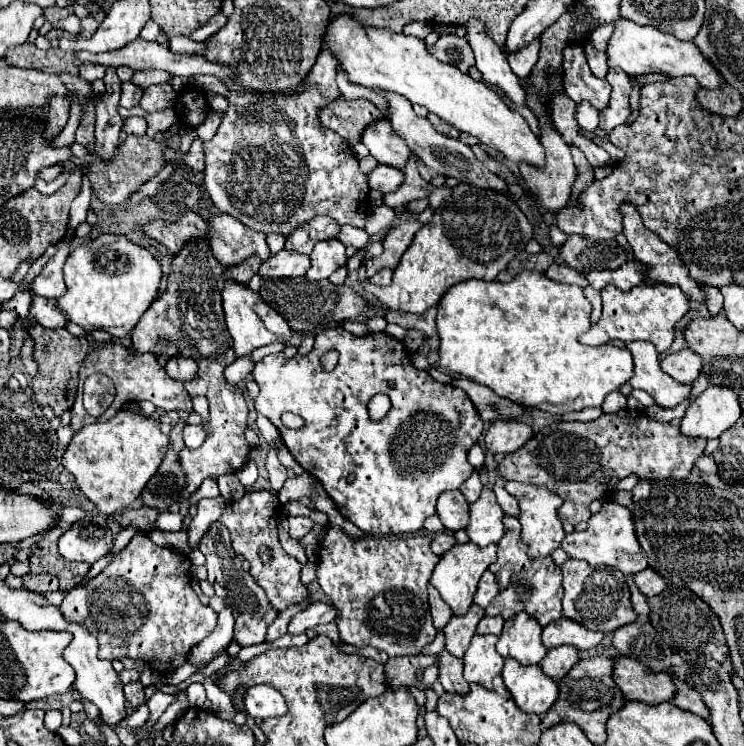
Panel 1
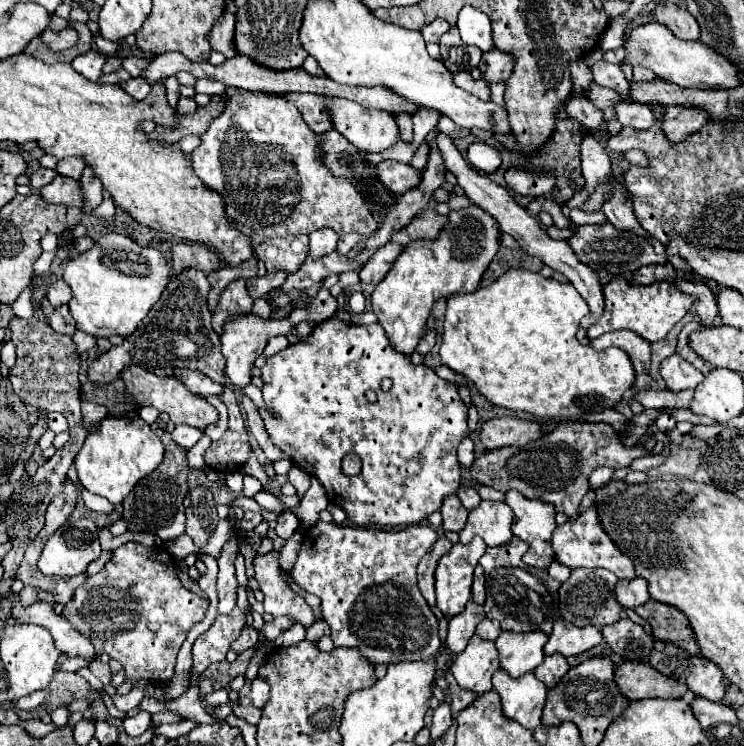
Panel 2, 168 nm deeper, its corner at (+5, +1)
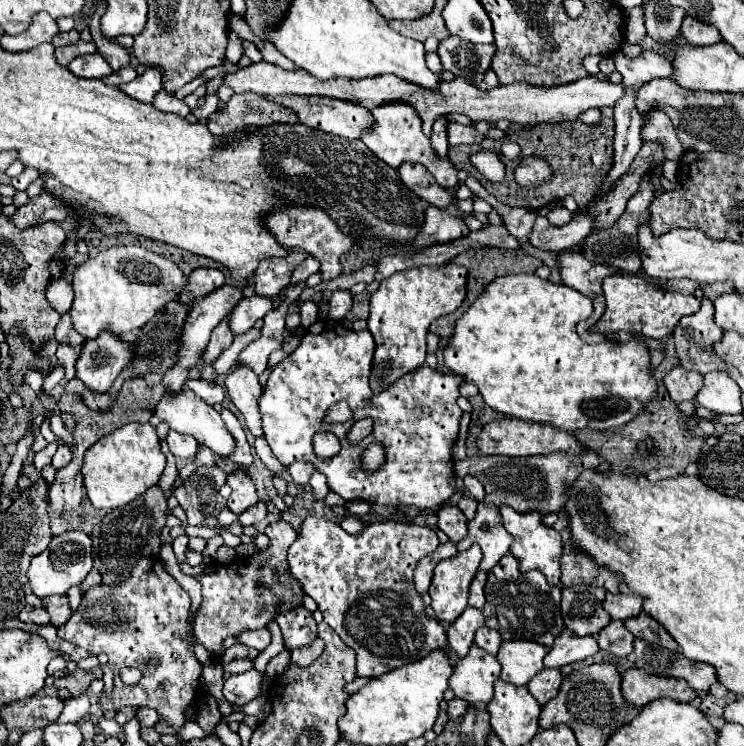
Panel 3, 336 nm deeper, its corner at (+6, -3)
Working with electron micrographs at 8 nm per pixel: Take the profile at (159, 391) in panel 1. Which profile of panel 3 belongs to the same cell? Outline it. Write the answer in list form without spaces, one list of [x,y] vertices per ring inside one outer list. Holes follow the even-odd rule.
[[[189,388],[183,390],[183,394],[163,394],[163,398],[159,400],[155,414],[159,416],[159,420],[167,422],[171,430],[177,430],[181,434],[191,434],[195,436],[201,444],[209,446],[215,454],[219,456],[227,456],[233,448],[235,448],[235,440],[229,434],[229,430],[225,428],[219,412],[215,408],[211,408],[209,404],[205,404],[195,392],[191,392]]]

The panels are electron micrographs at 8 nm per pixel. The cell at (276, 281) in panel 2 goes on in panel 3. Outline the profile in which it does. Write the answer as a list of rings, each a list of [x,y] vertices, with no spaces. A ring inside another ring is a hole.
[[[253,294],[249,298],[239,300],[237,306],[231,312],[231,330],[233,330],[233,334],[247,332],[271,308],[273,308],[273,298],[259,298],[259,294]]]

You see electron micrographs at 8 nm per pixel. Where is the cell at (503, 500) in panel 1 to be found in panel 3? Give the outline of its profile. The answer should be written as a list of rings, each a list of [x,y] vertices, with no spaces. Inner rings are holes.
[[[467,476],[467,478],[465,478],[465,488],[471,492],[471,496],[473,496],[477,502],[483,502],[485,490],[483,490],[483,484],[481,484],[477,478]]]

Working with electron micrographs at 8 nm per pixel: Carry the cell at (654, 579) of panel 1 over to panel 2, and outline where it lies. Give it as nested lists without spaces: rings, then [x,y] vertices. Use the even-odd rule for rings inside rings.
[[[632,578],[632,580],[618,580],[616,588],[616,602],[622,608],[636,608],[642,606],[644,602],[648,602],[648,584],[642,578]]]

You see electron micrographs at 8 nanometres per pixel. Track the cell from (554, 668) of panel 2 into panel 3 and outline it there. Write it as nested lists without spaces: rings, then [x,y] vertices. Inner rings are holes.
[[[543,668],[539,674],[535,674],[535,678],[531,678],[531,682],[527,684],[529,692],[537,698],[537,702],[541,706],[545,706],[551,698],[557,696],[561,686],[561,674],[557,668]]]

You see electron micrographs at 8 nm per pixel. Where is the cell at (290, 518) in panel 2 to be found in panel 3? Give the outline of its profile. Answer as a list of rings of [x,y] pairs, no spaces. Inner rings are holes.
[[[285,520],[273,522],[267,526],[265,534],[269,536],[269,550],[258,551],[249,558],[249,566],[231,564],[231,566],[217,566],[215,572],[201,576],[203,584],[203,602],[199,616],[195,618],[195,638],[205,650],[211,654],[211,658],[219,660],[223,650],[223,640],[227,636],[239,634],[245,628],[265,628],[273,618],[277,610],[285,610],[289,606],[301,604],[301,586],[299,582],[287,572],[287,548],[295,542],[297,532],[293,526]],[[257,582],[263,584],[263,590],[257,592]]]

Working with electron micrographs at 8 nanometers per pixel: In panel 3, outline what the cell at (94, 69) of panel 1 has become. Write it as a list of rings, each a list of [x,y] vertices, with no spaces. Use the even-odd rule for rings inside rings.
[[[99,52],[95,54],[85,54],[85,56],[77,56],[69,66],[67,66],[75,76],[79,78],[89,78],[89,80],[95,80],[95,78],[105,78],[109,76],[113,70],[111,66],[103,60],[103,56]]]

